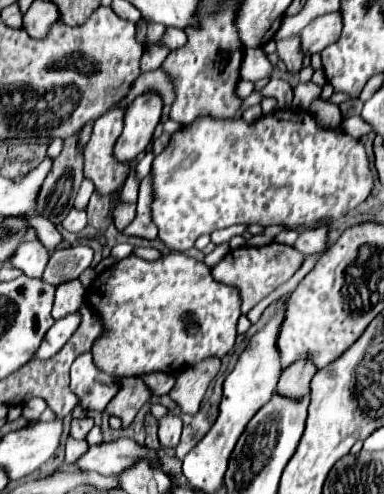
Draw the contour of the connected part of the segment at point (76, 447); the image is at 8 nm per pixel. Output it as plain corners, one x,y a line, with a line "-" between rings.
70,435
65,445
65,462
74,465
76,461
88,450
86,440
74,440

